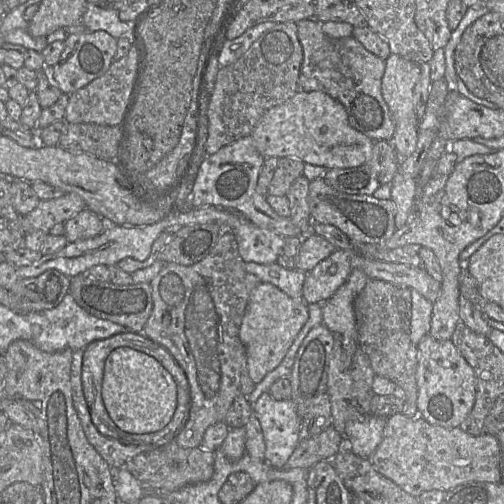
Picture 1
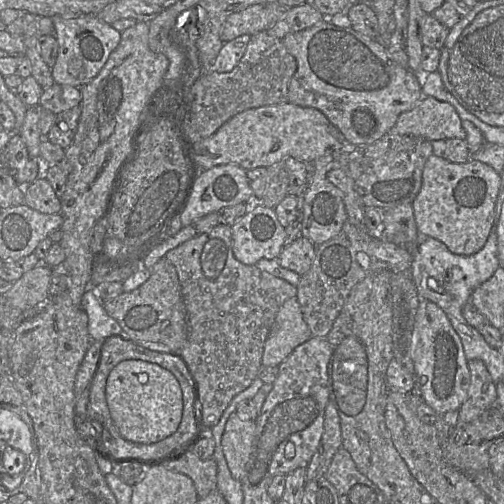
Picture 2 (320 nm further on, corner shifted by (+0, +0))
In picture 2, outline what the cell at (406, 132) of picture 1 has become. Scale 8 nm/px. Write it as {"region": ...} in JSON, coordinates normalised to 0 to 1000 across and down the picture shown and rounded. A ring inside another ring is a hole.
{"region":[[[855,308],[841,329],[837,367],[817,401],[829,460],[877,480],[905,506],[933,508],[962,486],[978,452],[994,349],[948,317],[897,323]]]}

